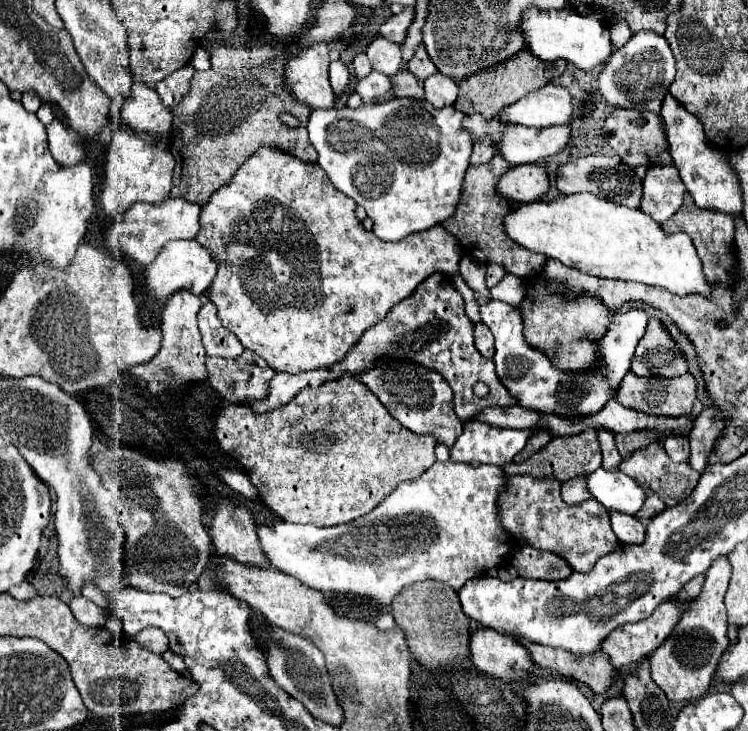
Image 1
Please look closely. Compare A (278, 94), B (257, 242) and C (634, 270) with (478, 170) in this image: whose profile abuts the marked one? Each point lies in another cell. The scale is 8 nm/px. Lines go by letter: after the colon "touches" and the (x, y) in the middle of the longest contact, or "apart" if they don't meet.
A: apart
B: touches (455, 237)
C: touches (516, 241)

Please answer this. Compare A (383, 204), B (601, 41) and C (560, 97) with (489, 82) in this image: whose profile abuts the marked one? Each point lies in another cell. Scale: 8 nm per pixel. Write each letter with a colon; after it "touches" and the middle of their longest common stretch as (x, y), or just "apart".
A: touches (459, 110)
B: touches (544, 59)
C: touches (523, 97)

